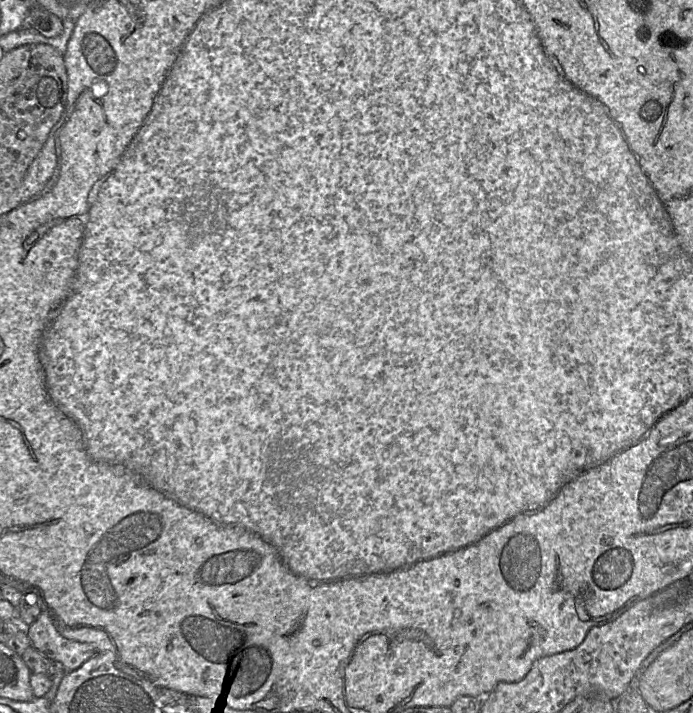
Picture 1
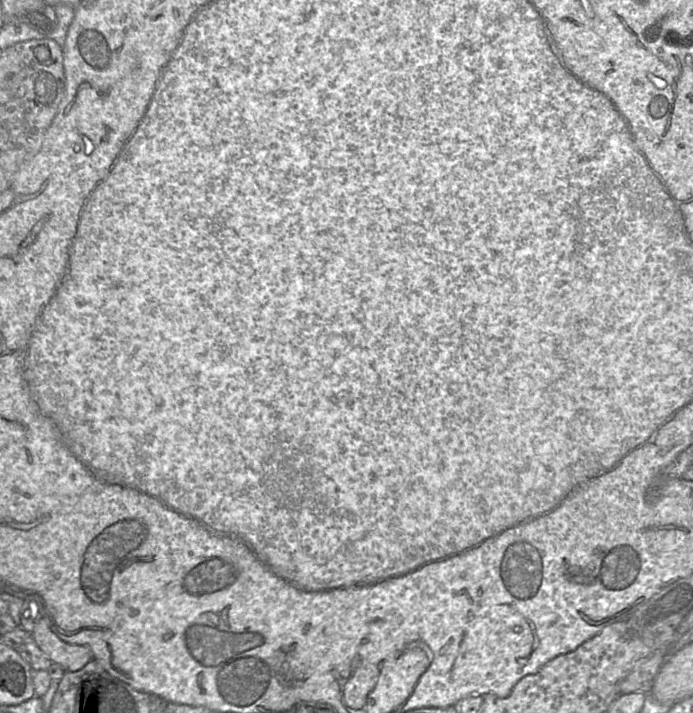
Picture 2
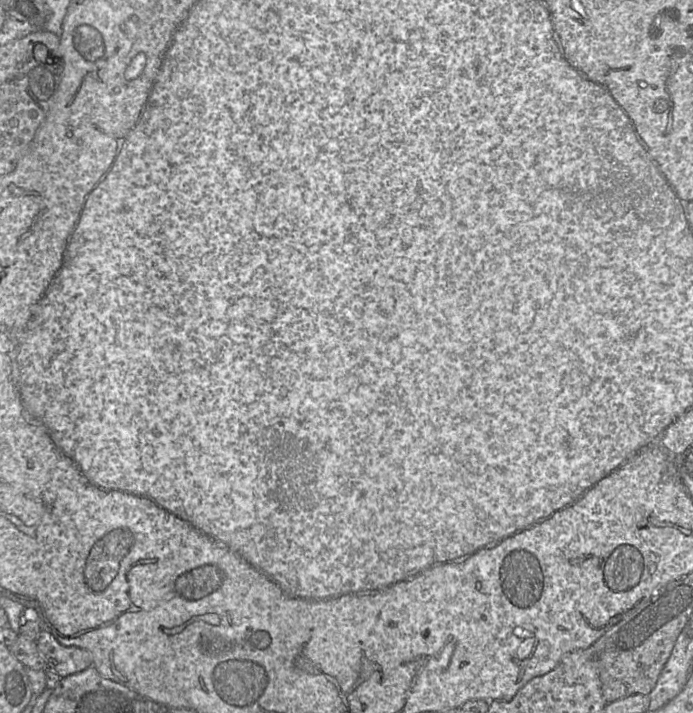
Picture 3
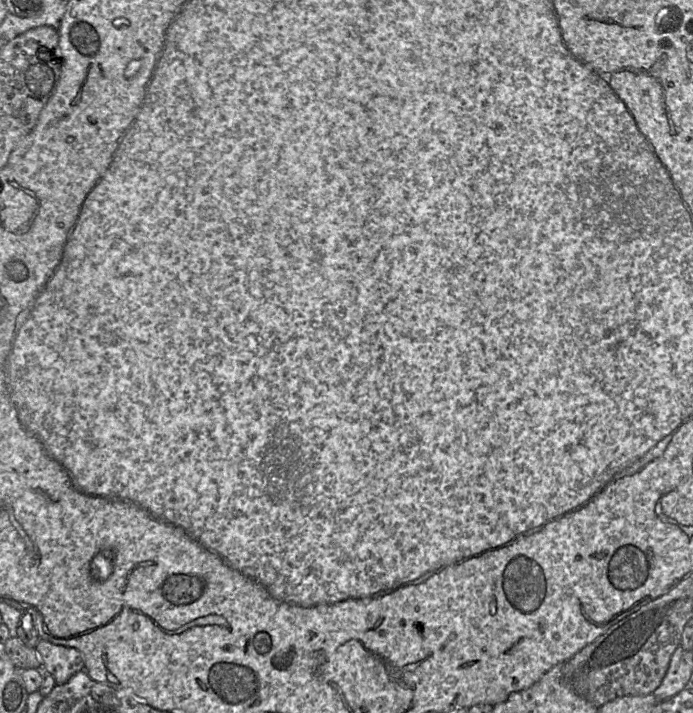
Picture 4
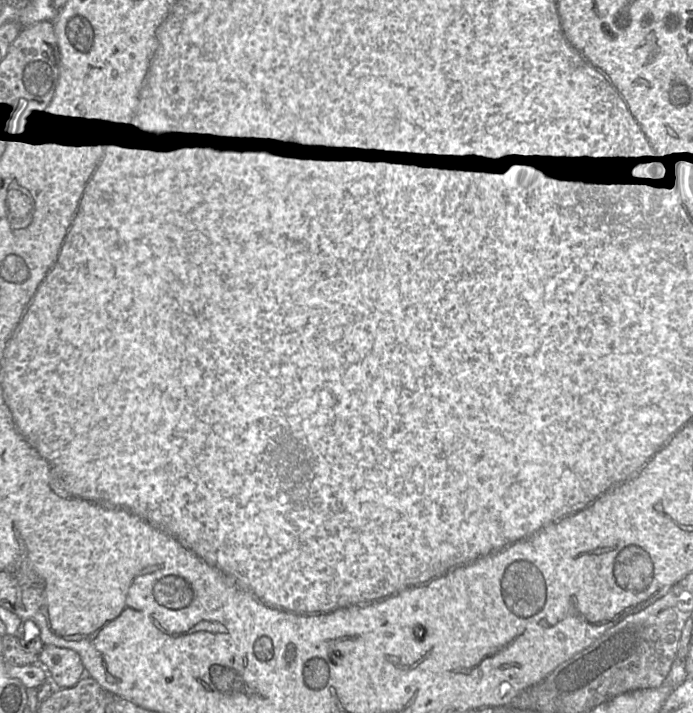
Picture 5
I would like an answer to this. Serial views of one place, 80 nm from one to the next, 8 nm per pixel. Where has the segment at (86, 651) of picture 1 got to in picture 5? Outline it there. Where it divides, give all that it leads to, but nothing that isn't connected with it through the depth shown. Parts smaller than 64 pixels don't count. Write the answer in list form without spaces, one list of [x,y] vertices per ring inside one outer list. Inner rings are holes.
[[[44,645],[38,655],[38,664],[45,668],[55,688],[73,687],[85,673],[79,654],[70,648]]]

